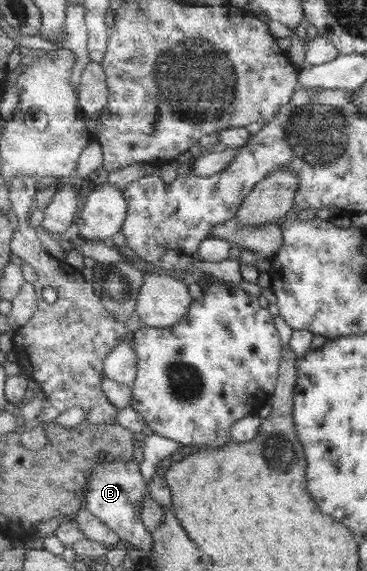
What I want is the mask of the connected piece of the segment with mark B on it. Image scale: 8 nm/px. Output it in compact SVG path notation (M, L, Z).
M104 460L96 467L90 479L89 490L83 508L90 510L96 518L112 528L122 541L144 553L151 551L155 544L153 533L146 529L142 521L143 502L149 496L149 485L146 485L137 460Z

